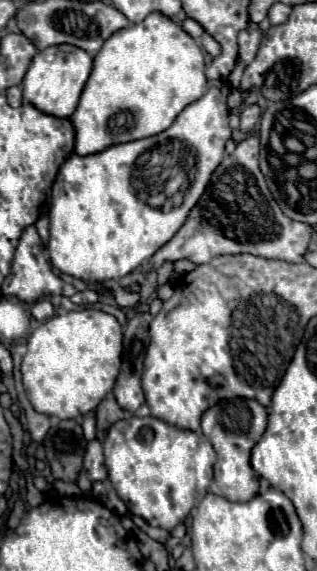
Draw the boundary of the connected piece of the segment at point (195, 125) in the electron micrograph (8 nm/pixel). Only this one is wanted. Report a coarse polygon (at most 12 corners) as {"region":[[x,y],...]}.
{"region":[[228,82],[150,138],[72,154],[52,266],[122,278],[186,222],[230,140]]}

